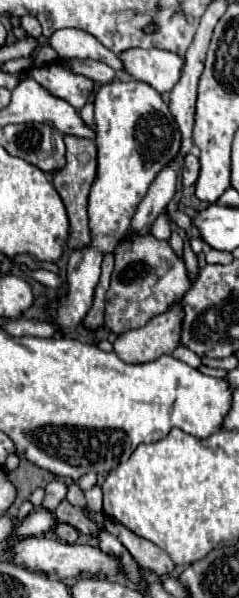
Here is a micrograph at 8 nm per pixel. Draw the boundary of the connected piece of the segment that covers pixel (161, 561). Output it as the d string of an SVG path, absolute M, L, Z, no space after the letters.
M106 517L106 531L114 533L128 547L128 551L134 555L134 559L142 569L152 569L156 575L166 575L174 571L176 565L170 559L170 555L164 549L156 547L152 541L136 537L132 531L128 531L116 521L110 521L108 517Z

